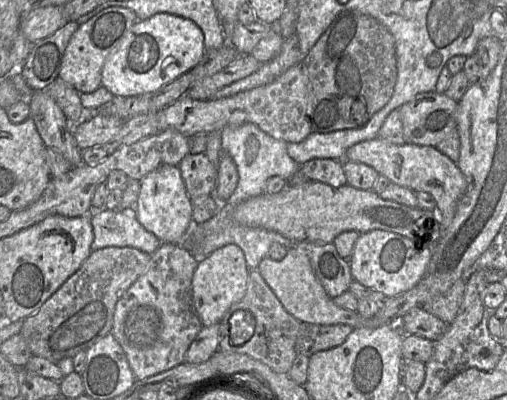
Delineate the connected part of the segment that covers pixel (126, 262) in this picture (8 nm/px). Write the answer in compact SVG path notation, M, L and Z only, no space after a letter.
M105 247L99 250L91 252L89 257L82 263L80 268L70 276L60 288L47 300L45 303L34 313L26 317L22 322L22 328L20 331L21 336L24 338L28 348L30 349L32 356L38 356L49 360L55 364L58 364L61 360L65 358L73 358L80 351L87 351L91 346L93 346L97 341L105 337L107 334L111 333L113 326L113 317L115 306L119 298L124 294L124 292L149 268L151 262L151 254L145 253L141 250L131 248L131 247Z

